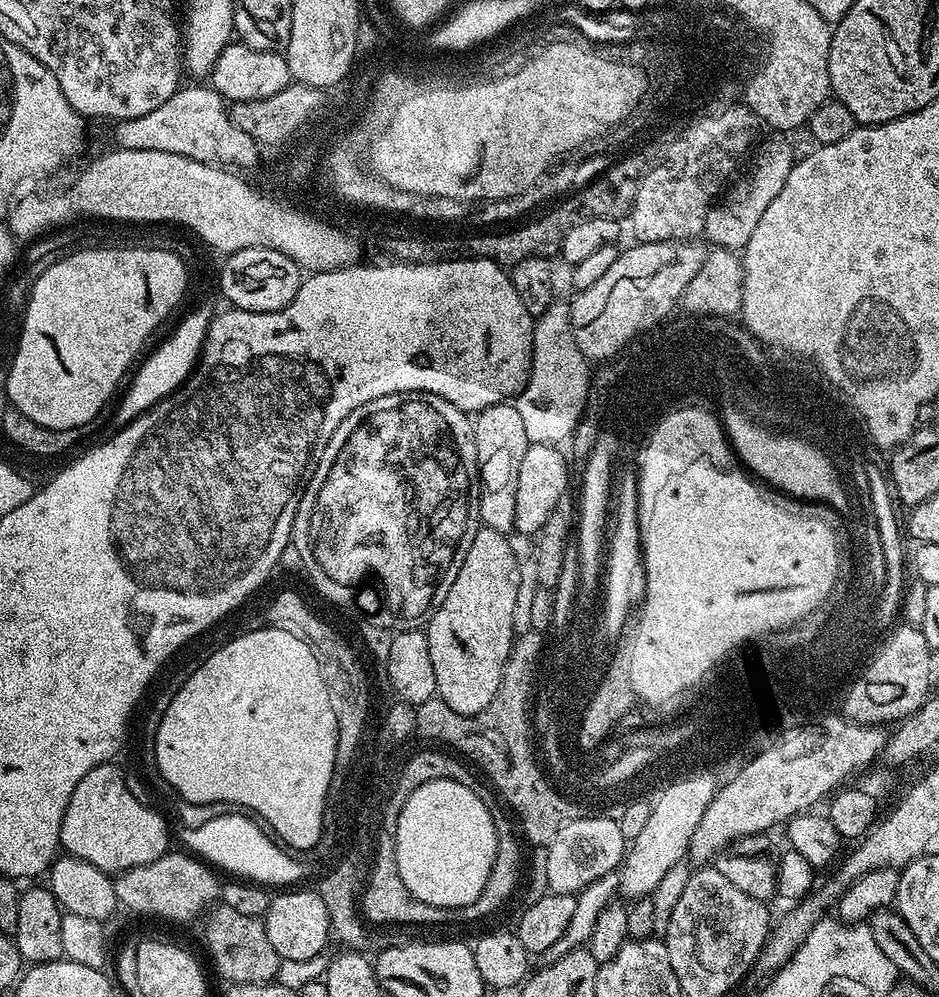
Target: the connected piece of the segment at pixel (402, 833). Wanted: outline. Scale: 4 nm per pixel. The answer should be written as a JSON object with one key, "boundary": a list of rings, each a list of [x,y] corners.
{"boundary":[[[435,780],[434,782],[426,782],[422,786],[411,789],[408,800],[401,810],[401,816],[397,820],[397,866],[398,874],[401,875],[402,882],[405,883],[406,890],[410,895],[416,897],[417,900],[426,902],[430,906],[438,906],[439,908],[465,908],[468,904],[473,904],[476,899],[482,895],[484,888],[488,884],[488,879],[492,873],[492,863],[496,860],[496,831],[494,830],[494,822],[492,816],[488,812],[488,807],[482,802],[482,798],[478,798],[478,794],[474,794],[466,786],[462,786],[458,782],[450,782],[449,780]]]}

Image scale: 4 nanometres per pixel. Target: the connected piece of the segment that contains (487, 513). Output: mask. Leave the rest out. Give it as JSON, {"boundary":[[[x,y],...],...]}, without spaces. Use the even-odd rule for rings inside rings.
{"boundary":[[[505,402],[490,406],[485,412],[475,417],[476,429],[476,471],[480,477],[480,522],[490,530],[511,533],[516,527],[514,522],[514,502],[518,494],[518,469],[522,467],[522,457],[528,449],[526,429],[522,427],[522,418],[515,403]]]}

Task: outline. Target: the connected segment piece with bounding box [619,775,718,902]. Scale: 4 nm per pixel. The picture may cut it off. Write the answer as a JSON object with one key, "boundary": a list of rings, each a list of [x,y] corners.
{"boundary":[[[688,776],[678,779],[675,787],[670,789],[662,789],[658,792],[657,800],[651,801],[652,809],[650,810],[650,818],[646,818],[646,827],[642,830],[642,834],[638,834],[638,838],[627,849],[626,855],[622,861],[621,884],[619,895],[621,897],[629,896],[629,901],[635,902],[641,898],[651,897],[652,891],[658,886],[658,882],[662,882],[662,878],[666,875],[666,870],[670,870],[670,866],[681,863],[688,856],[688,847],[694,838],[694,832],[698,830],[698,824],[702,822],[702,816],[706,814],[706,810],[710,806],[718,791],[717,781],[712,781],[708,776]]]}

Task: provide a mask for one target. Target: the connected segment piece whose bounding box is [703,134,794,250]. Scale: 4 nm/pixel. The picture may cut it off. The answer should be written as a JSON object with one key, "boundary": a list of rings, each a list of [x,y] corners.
{"boundary":[[[772,134],[760,149],[757,147],[756,165],[752,168],[752,177],[749,178],[748,185],[738,189],[729,200],[721,199],[712,205],[706,214],[703,234],[703,239],[709,240],[709,245],[743,250],[750,242],[750,234],[754,234],[754,226],[758,226],[762,214],[766,214],[766,206],[770,206],[770,202],[778,198],[782,186],[786,186],[786,178],[790,178],[794,155],[792,156],[792,144],[788,139],[784,134]]]}

